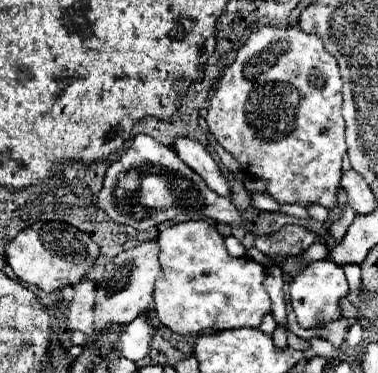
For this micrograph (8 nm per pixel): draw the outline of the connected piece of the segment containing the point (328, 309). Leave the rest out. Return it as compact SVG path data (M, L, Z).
M313 261L309 263L291 283L291 305L295 309L297 321L303 329L313 329L313 327L325 327L337 319L343 317L341 313L341 299L347 297L347 279L345 273L339 265L333 261Z

